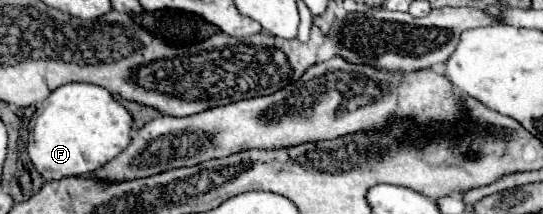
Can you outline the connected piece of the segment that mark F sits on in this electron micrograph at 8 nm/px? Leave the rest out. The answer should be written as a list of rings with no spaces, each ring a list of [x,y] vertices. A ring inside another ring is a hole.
[[[65,84],[43,102],[39,116],[31,120],[27,152],[35,170],[45,180],[91,174],[113,160],[131,142],[131,114],[101,86]]]

